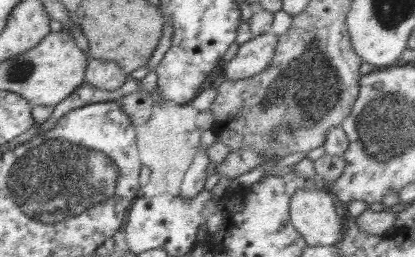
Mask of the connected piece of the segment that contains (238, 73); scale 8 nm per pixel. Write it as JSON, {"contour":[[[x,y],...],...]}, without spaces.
{"contour":[[[272,32],[252,37],[240,45],[237,54],[225,64],[222,74],[229,80],[240,81],[264,71],[273,58],[278,38]]]}

